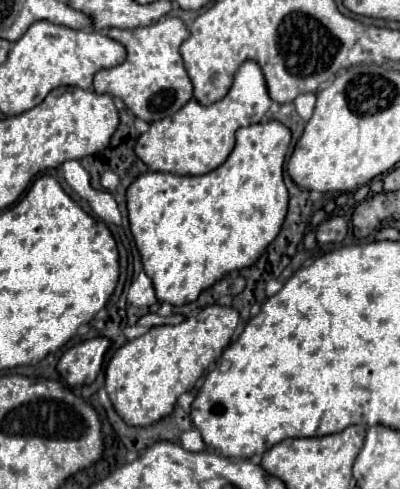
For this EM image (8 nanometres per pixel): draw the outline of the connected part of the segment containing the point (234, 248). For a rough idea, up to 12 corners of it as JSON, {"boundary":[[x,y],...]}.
{"boundary":[[290,129],[198,177],[142,173],[128,219],[158,301],[250,267],[288,209]]}

